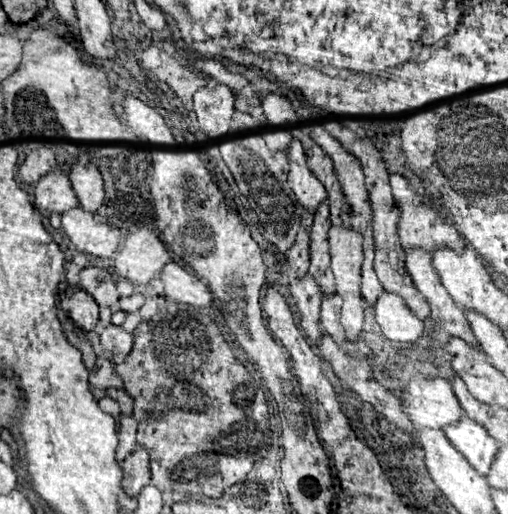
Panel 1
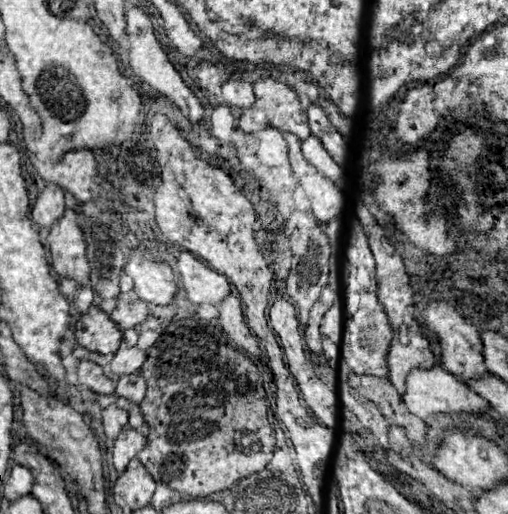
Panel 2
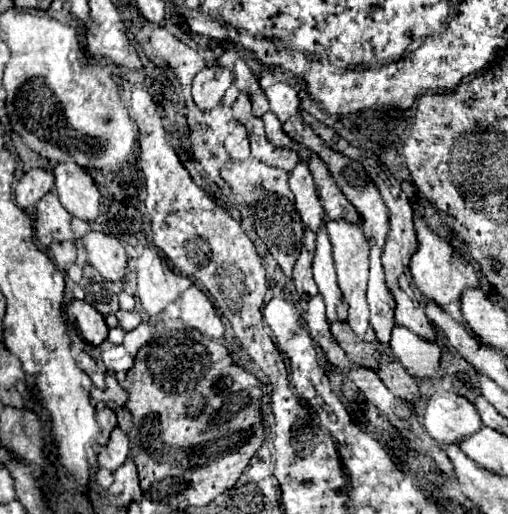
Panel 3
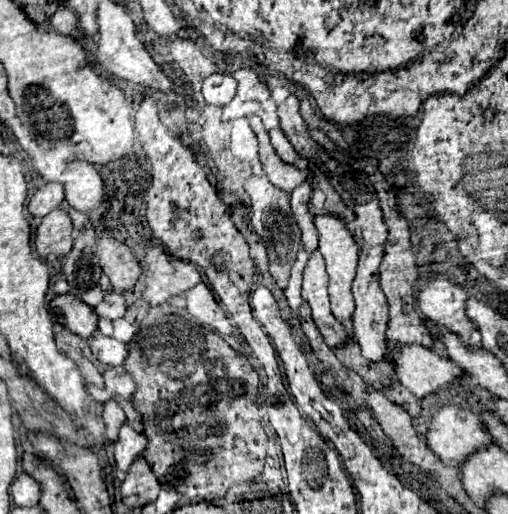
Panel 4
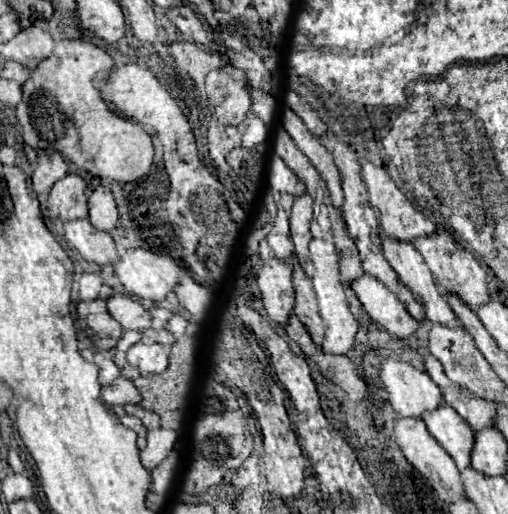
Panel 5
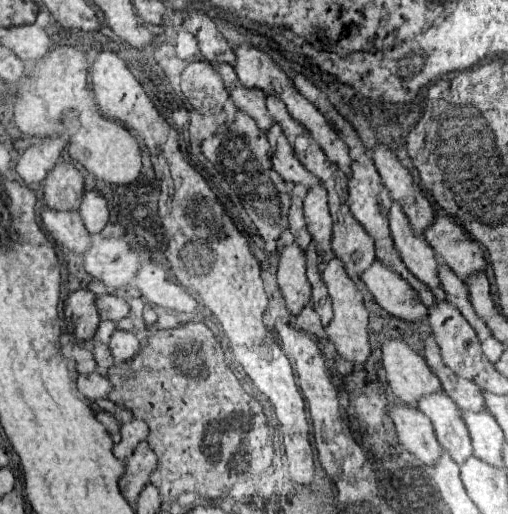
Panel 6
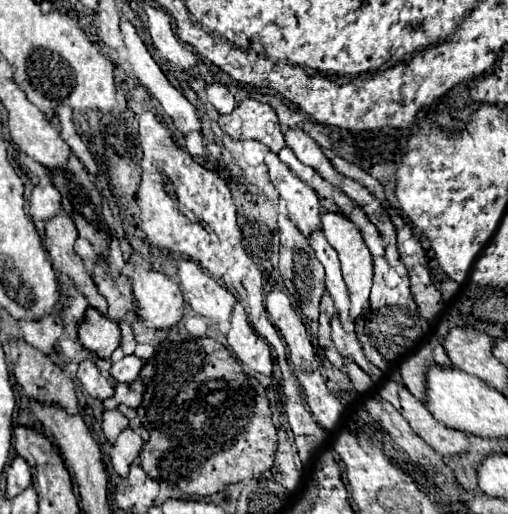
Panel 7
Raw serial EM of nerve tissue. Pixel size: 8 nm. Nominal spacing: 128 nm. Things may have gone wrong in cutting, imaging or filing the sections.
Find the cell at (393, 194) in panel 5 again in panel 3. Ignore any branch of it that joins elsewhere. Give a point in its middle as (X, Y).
(441, 276)

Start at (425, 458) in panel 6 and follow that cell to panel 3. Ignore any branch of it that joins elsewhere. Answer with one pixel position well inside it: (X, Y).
(496, 494)

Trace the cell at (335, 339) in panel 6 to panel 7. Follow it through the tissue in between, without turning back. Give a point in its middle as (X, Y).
(356, 265)

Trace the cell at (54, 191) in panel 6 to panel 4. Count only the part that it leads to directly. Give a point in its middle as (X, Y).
(55, 233)

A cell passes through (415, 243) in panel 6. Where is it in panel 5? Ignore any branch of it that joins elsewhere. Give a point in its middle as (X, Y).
(414, 273)

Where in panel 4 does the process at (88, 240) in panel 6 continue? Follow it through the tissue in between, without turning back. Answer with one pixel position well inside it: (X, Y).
(117, 260)

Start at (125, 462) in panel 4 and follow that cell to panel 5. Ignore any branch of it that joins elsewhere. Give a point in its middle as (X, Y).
(161, 441)

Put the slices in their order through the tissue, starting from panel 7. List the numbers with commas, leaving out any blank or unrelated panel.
7, 2, 4, 3, 1, 5, 6

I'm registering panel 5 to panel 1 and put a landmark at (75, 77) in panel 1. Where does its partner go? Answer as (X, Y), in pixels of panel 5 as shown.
(89, 71)

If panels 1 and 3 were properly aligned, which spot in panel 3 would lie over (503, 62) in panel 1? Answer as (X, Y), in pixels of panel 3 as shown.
(495, 48)

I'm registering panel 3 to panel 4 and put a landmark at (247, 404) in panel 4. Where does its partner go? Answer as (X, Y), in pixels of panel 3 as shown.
(242, 408)

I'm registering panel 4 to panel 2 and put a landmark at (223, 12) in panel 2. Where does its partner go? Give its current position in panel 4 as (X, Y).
(211, 7)

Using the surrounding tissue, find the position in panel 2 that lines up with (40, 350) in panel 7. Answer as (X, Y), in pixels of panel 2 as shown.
(40, 358)

